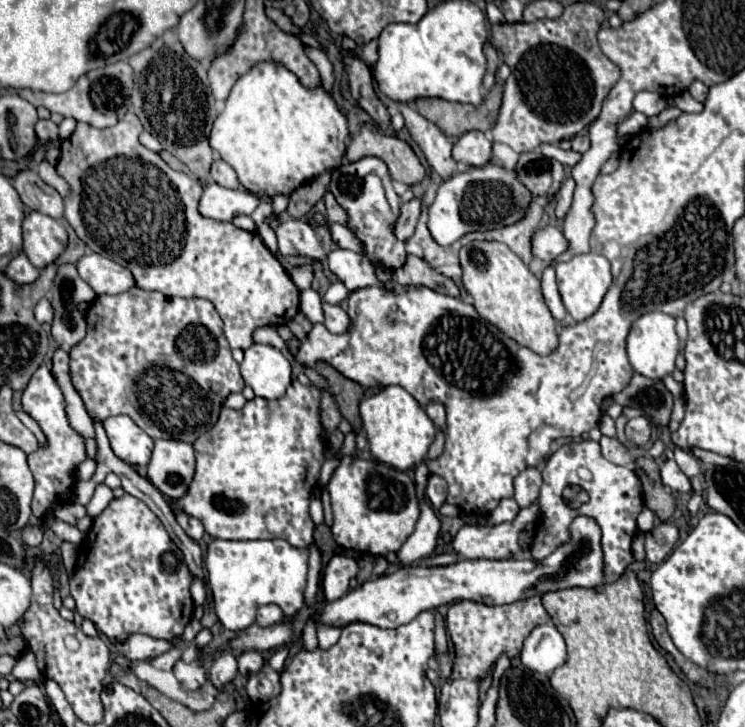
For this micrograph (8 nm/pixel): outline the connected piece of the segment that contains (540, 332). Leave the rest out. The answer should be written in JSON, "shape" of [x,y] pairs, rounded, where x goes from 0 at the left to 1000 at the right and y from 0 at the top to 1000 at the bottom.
{"shape":[[[634,331],[617,343],[617,365],[623,398],[634,406],[639,428],[655,444],[663,444],[677,461],[722,488],[736,488],[749,477],[746,442],[730,417],[725,387],[685,340],[671,331]]]}

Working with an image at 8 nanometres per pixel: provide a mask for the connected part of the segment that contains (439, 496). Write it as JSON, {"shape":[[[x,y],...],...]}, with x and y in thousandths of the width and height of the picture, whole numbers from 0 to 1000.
{"shape":[[[577,653],[572,667],[572,684],[583,700],[591,700],[591,695],[599,689],[599,662],[591,653]]]}

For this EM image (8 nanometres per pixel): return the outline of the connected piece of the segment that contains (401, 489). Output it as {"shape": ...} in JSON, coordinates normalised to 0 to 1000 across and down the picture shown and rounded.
{"shape":[[[470,626],[459,629],[456,642],[448,648],[440,664],[440,678],[448,703],[446,736],[462,755],[521,766],[523,761],[532,761],[556,733],[564,711],[556,662],[548,656],[548,651],[510,634],[491,634],[483,629],[475,631]]]}

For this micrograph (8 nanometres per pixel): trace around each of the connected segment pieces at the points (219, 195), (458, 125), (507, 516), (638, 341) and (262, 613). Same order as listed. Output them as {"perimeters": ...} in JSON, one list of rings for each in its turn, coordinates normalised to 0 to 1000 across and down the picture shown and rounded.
{"perimeters":[[[[293,252],[277,254],[266,293],[277,301],[287,304],[311,304],[319,296],[338,296],[338,290],[346,285],[346,271],[328,260],[303,260]]],[[[666,114],[644,147],[604,142],[596,136],[558,136],[561,155],[585,169],[599,186],[620,188],[626,180],[655,180],[663,175],[674,142],[674,117]]],[[[674,686],[668,692],[668,697],[655,708],[655,719],[668,722],[668,719],[677,719],[677,717],[687,717],[695,708],[695,703],[698,703],[698,697],[690,686]]],[[[867,431],[851,442],[848,455],[843,461],[843,491],[854,513],[867,516],[872,521],[891,521],[905,510],[905,497],[910,488],[910,461],[905,455],[905,436],[894,431]]],[[[354,832],[346,838],[346,849],[344,849],[344,857],[352,860],[352,862],[360,862],[360,860],[368,860],[368,857],[376,857],[381,854],[381,843],[373,832]]]]}

